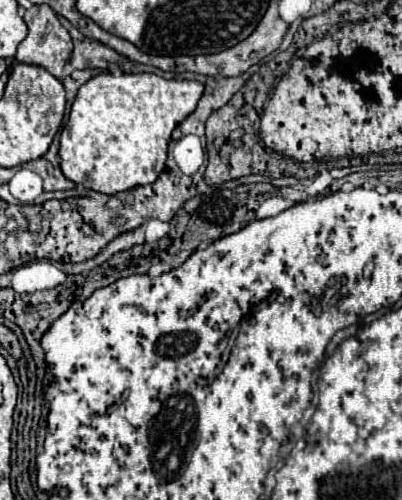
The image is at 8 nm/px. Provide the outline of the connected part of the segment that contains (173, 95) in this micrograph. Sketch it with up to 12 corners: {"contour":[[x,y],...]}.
{"contour":[[101,72],[61,130],[61,170],[153,184],[203,84]]}

